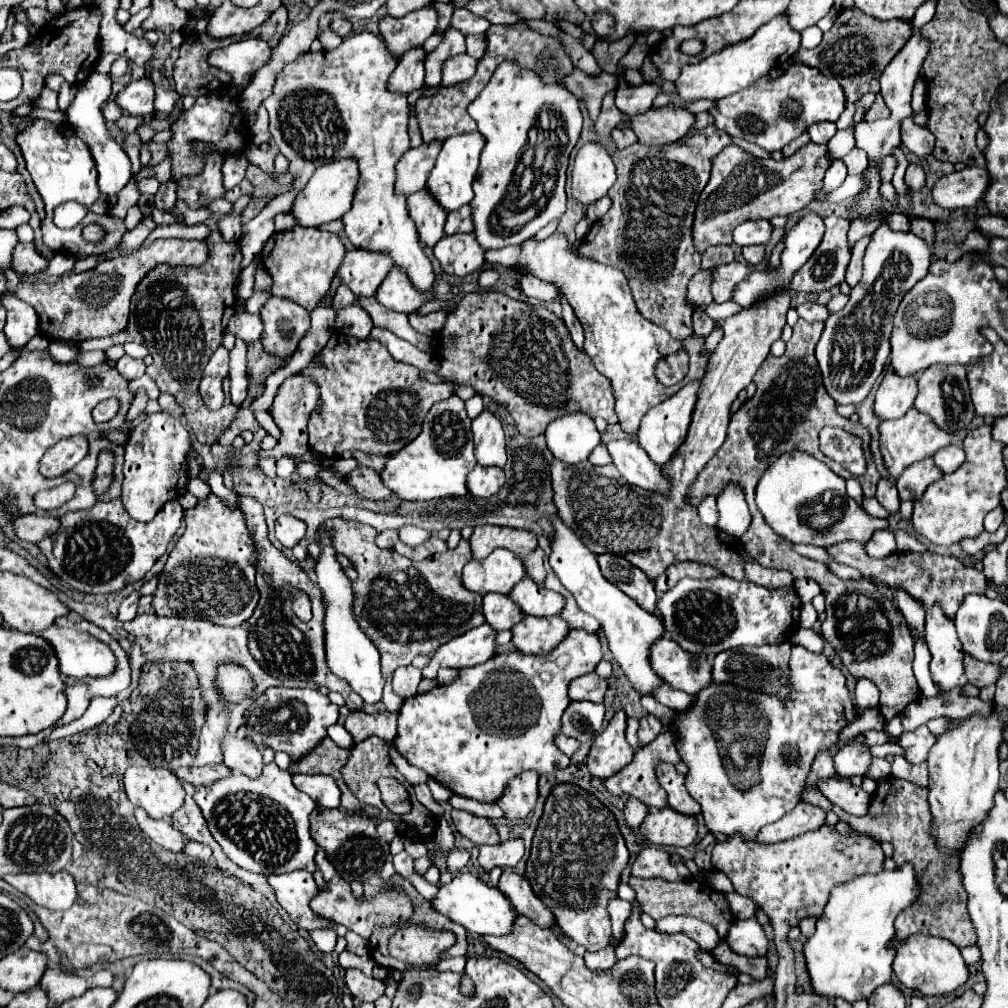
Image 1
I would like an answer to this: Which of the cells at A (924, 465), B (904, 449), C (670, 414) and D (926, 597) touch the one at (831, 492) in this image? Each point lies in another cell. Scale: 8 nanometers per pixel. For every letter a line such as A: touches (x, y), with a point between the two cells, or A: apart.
A: apart
B: apart
C: apart
D: touches (845, 540)

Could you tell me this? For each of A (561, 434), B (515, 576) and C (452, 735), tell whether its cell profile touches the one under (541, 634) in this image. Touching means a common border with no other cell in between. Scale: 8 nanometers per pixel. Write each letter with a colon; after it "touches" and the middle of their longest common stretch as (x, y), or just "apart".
A: apart
B: apart
C: touches (545, 653)

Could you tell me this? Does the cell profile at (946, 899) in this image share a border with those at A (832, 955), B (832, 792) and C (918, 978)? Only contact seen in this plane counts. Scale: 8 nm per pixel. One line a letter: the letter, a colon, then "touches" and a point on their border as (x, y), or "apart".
A: touches (915, 900)
B: touches (853, 814)
C: touches (929, 935)

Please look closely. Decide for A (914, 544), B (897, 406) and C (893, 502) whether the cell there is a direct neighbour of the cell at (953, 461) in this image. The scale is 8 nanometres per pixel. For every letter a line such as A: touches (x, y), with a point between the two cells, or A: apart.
A: apart
B: apart
C: apart

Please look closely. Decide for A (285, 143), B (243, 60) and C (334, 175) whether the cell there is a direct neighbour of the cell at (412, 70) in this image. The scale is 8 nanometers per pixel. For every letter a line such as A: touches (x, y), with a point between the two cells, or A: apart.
A: touches (390, 77)
B: apart
C: apart

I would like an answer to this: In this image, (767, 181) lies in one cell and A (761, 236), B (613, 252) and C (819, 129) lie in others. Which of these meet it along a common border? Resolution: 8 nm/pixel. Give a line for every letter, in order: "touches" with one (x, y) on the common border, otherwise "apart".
A: touches (747, 220)
B: touches (699, 196)
C: touches (817, 142)

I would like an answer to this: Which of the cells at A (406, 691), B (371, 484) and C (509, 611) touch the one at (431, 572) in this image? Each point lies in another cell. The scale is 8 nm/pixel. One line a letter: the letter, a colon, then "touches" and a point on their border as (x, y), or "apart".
A: touches (391, 681)
B: apart
C: touches (481, 609)

